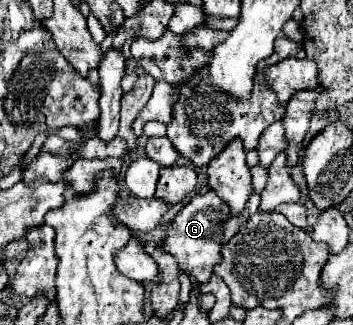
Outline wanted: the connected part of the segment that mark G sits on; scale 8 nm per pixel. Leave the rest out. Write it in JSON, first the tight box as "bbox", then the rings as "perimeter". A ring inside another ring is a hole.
{"bbox":[162,191,228,285],"perimeter":[[[212,191],[198,193],[174,217],[172,225],[166,231],[166,239],[162,241],[162,249],[178,261],[180,273],[190,275],[194,283],[202,285],[210,279],[214,265],[220,263],[220,257],[222,257],[220,241],[222,241],[226,221],[228,221],[228,205],[224,205],[224,201],[220,201],[220,197],[216,197],[216,193]]]}

